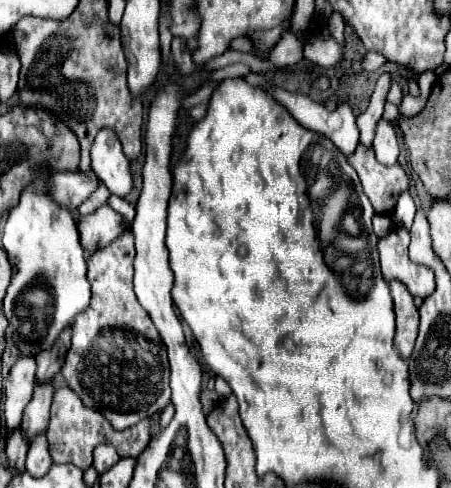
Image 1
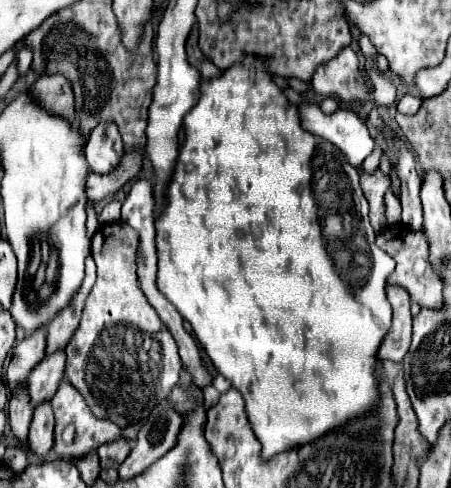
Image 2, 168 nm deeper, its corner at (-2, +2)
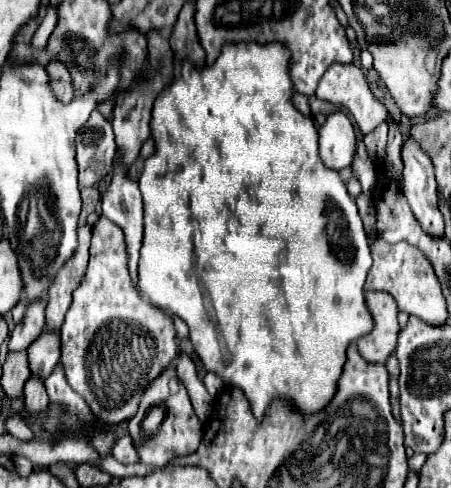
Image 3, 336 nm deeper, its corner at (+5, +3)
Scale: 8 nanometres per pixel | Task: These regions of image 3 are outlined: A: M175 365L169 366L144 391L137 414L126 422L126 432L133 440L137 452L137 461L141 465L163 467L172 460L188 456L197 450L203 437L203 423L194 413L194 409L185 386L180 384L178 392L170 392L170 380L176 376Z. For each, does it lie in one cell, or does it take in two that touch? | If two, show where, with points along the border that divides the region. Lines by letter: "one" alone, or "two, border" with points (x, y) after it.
A: one

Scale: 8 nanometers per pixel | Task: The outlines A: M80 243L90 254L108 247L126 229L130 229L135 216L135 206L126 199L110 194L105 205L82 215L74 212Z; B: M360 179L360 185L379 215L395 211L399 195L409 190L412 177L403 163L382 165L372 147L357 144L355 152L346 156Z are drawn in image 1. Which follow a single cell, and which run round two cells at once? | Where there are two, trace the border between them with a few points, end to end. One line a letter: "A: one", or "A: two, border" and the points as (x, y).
A: two, border (105, 204), (120, 212), (130, 223)
B: one

